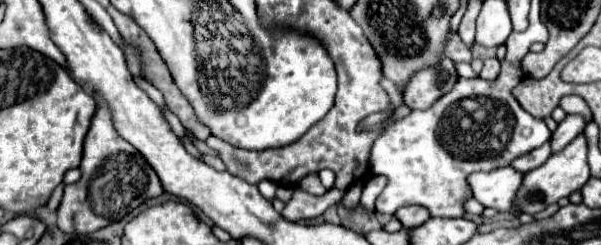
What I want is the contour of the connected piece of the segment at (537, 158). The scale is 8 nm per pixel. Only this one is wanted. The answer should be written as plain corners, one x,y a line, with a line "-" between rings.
546,143
546,145
542,145
542,147
538,147
538,149
534,149
534,151
530,151
530,153
526,153
526,155
522,155
522,157
518,157
518,159
514,159
510,165
514,167
514,169
518,169
520,173
528,173
528,171
532,171
532,169
536,169
536,167
540,167
548,157
550,157
550,145

